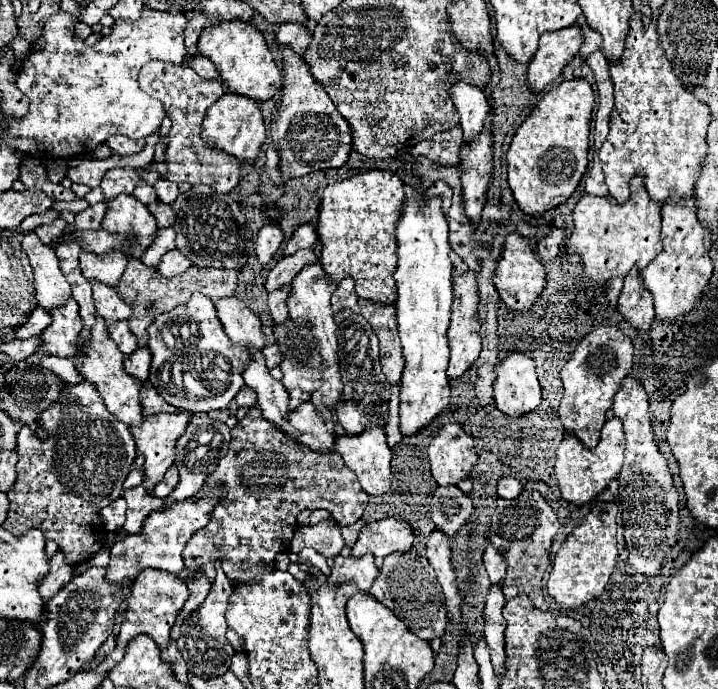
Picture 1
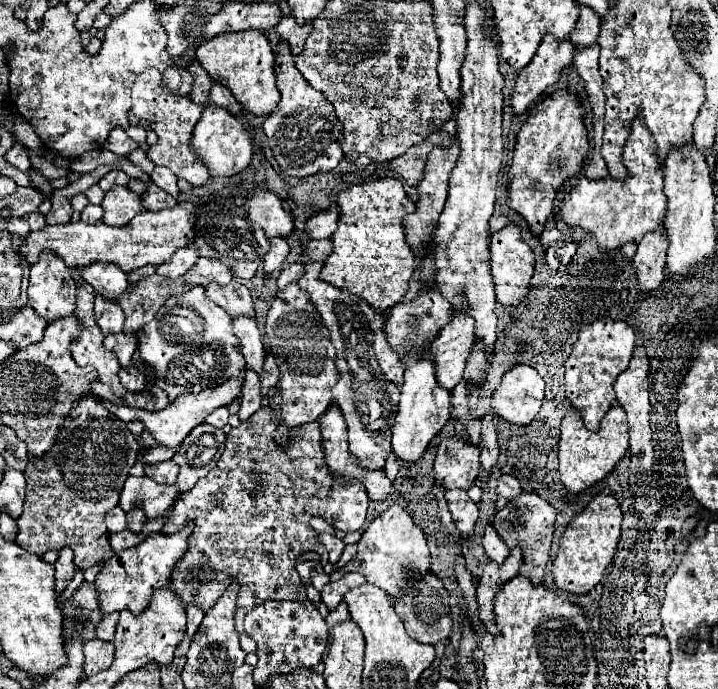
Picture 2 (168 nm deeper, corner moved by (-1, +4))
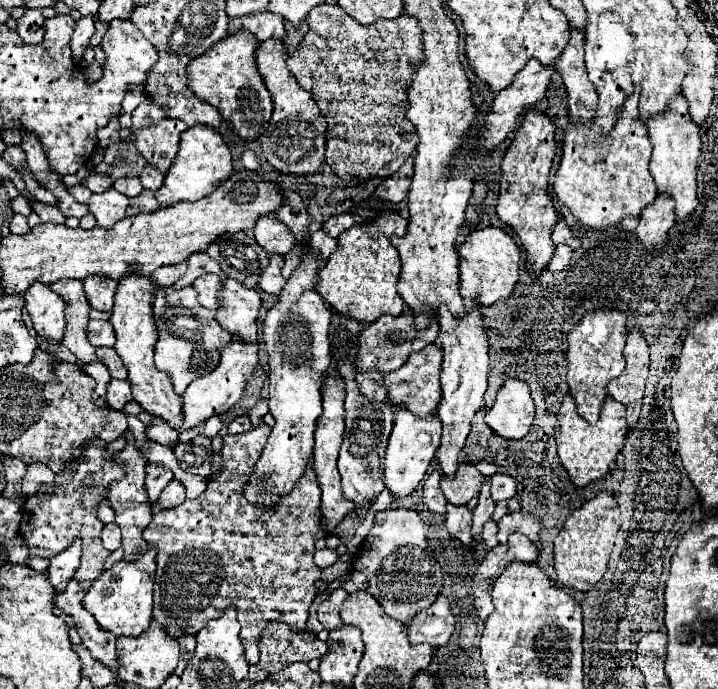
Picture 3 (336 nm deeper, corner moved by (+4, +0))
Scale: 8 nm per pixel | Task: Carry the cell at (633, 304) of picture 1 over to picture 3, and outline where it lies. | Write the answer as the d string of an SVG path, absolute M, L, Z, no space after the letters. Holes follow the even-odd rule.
M657 195L657 199L641 211L641 221L635 229L639 241L655 253L665 245L669 229L675 225L675 201L670 195Z

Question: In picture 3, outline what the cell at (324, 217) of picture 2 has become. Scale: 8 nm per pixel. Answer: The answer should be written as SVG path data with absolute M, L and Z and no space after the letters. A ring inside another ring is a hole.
M343 213L343 215L333 215L329 221L323 223L323 231L329 233L331 237L339 237L345 229L363 223L365 219L361 215L353 215L353 213Z

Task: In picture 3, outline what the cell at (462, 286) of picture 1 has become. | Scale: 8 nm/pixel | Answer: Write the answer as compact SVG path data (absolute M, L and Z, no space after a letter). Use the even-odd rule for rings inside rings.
M427 345L425 349L411 353L409 361L399 367L397 371L391 371L385 375L385 387L387 387L387 401L405 407L417 417L427 417L435 413L437 401L441 399L441 385L439 385L439 373L441 373L441 349L435 345Z

